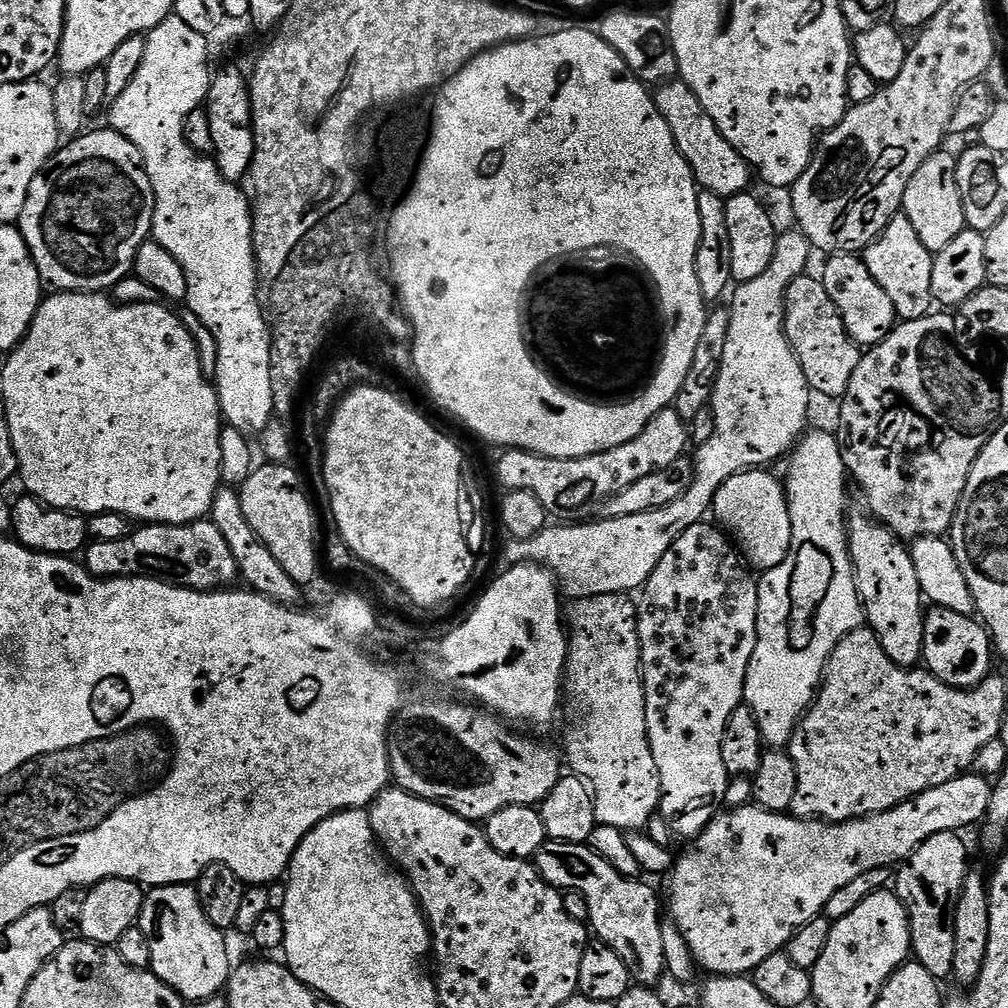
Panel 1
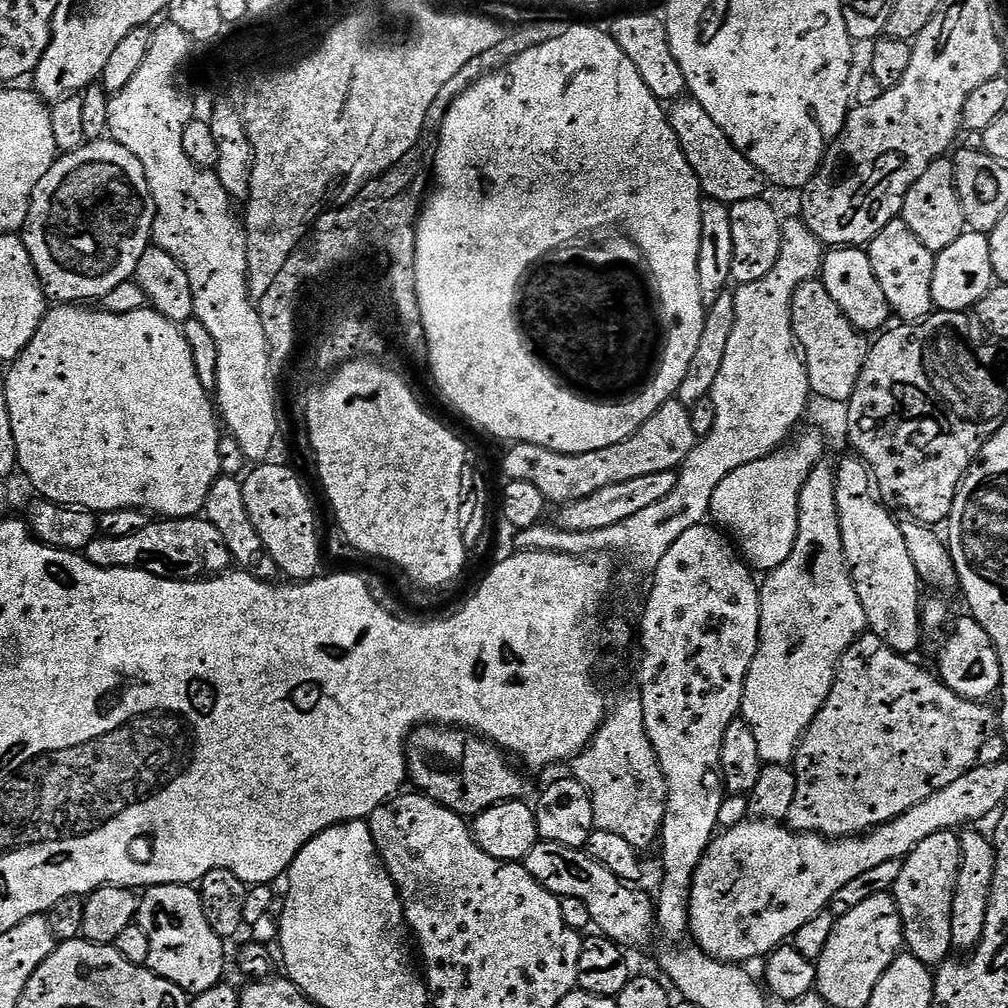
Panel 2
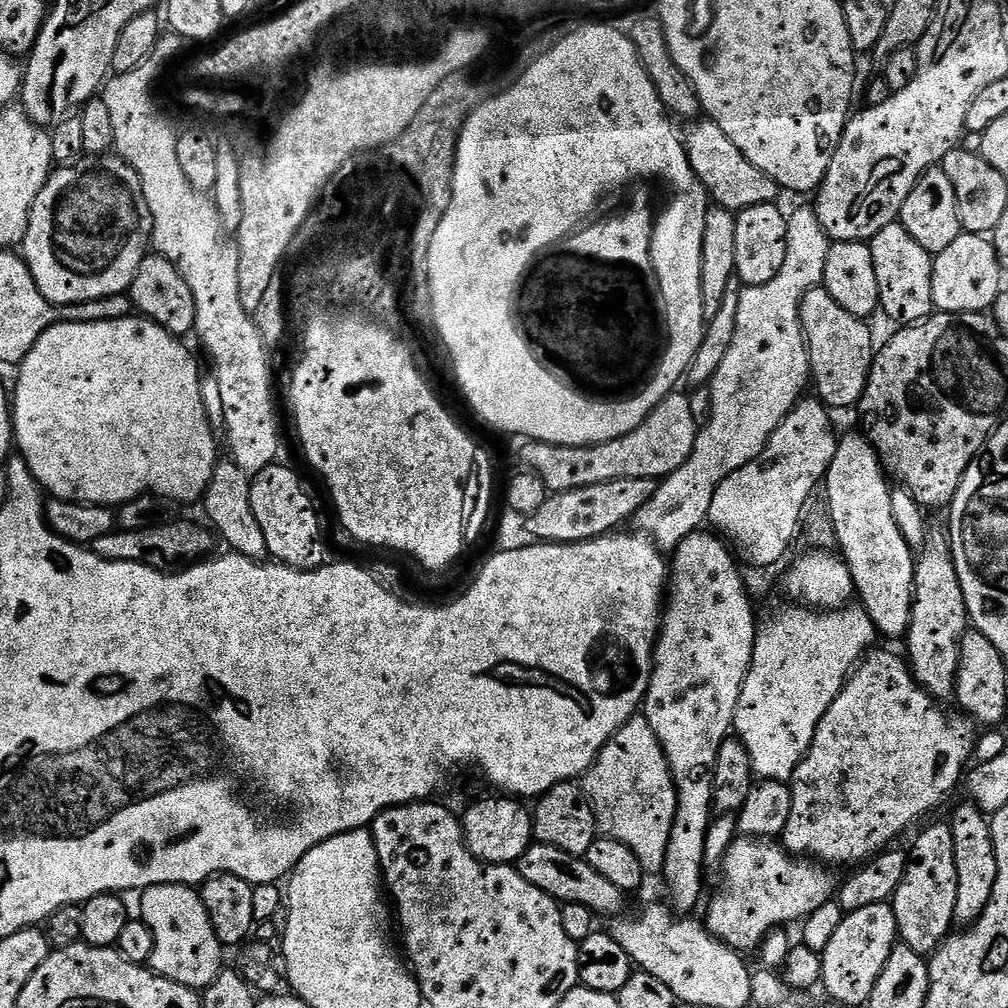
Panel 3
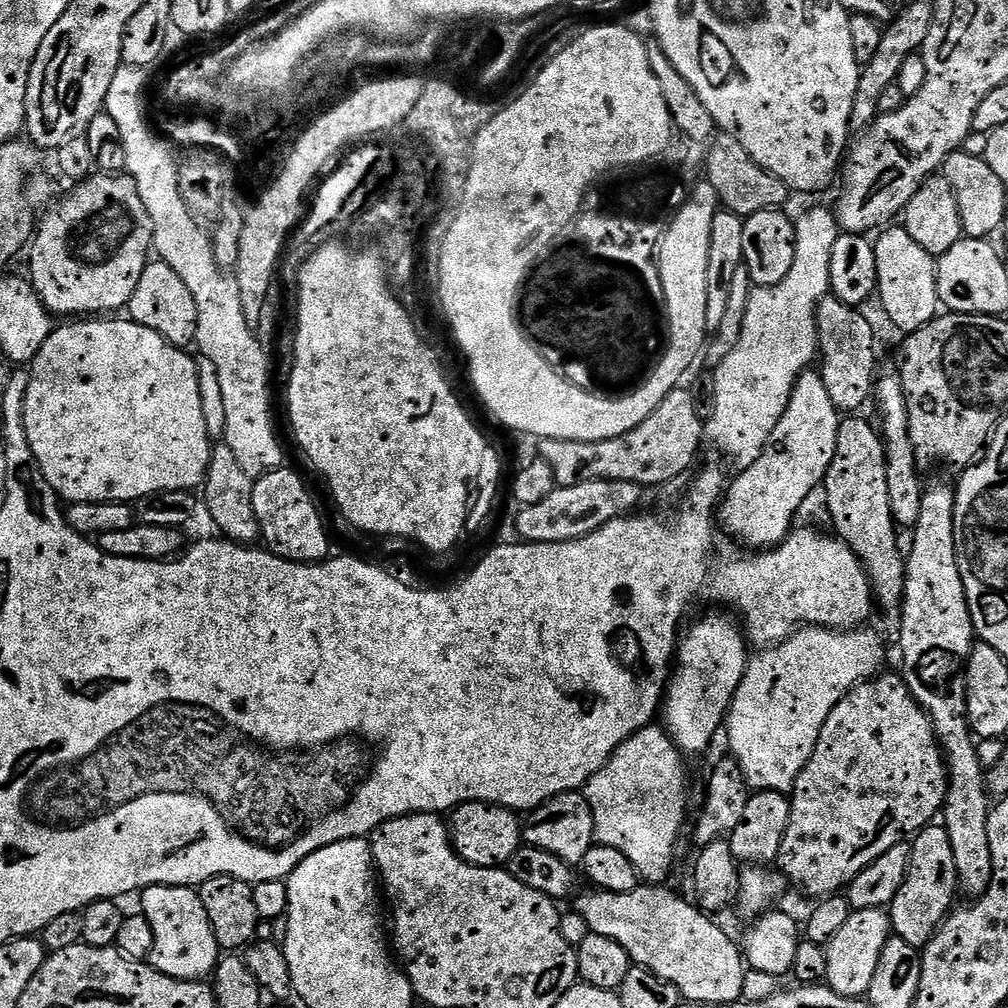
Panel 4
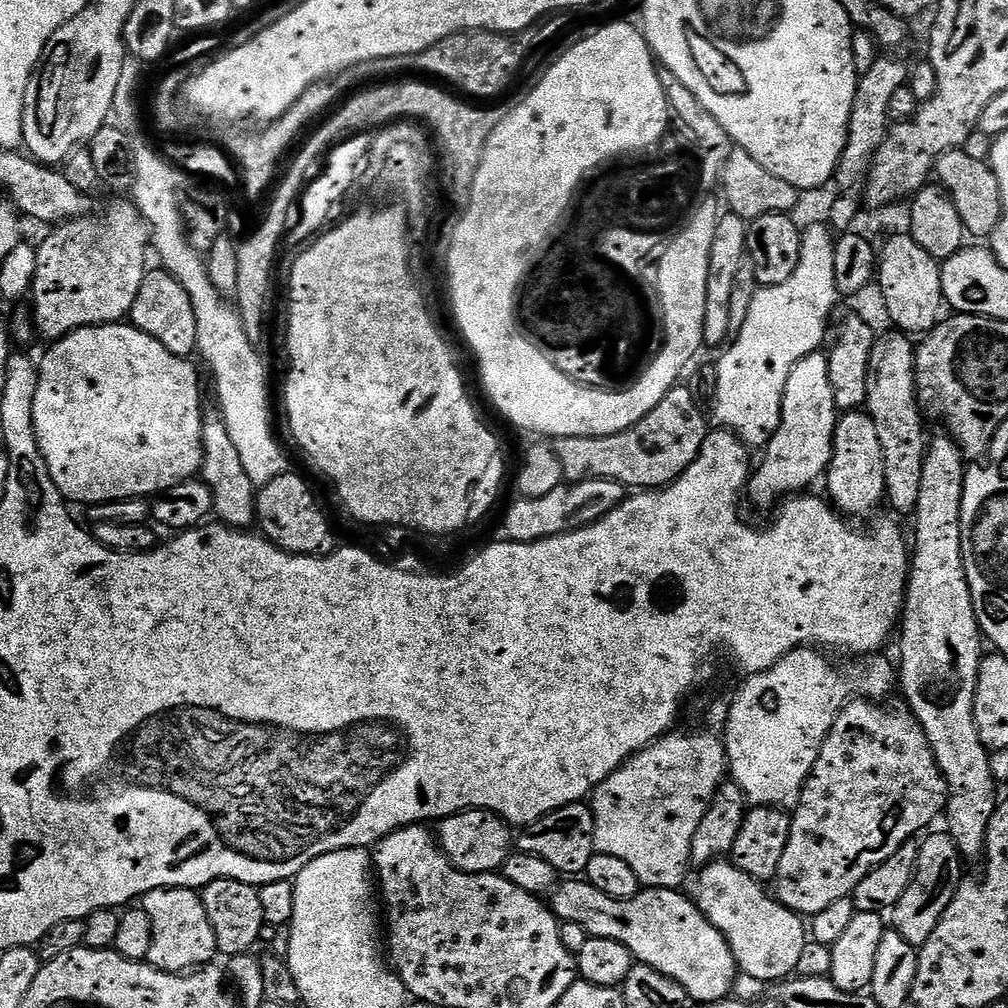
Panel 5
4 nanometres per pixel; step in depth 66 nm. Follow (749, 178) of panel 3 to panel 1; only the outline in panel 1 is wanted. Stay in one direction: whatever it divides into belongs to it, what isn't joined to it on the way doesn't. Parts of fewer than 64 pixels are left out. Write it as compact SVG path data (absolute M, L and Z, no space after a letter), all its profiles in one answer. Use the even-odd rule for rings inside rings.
M679 78L667 81L655 89L654 99L662 118L666 118L666 126L670 126L670 134L674 134L674 142L682 158L686 158L697 185L703 191L725 198L749 191L748 183L754 180L752 169L740 157L738 150L734 150L734 146L722 138L718 126L714 126L714 118L706 114L702 102L698 102L688 84Z

